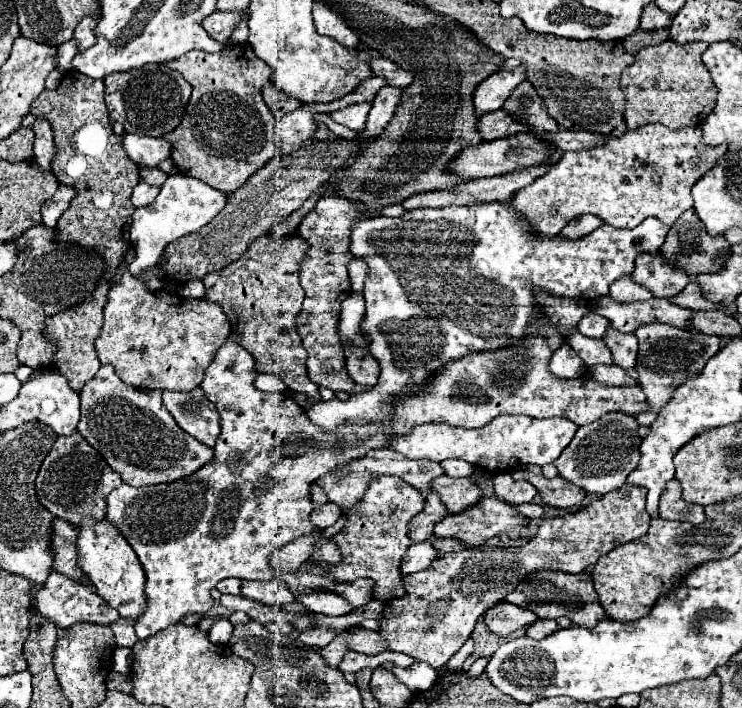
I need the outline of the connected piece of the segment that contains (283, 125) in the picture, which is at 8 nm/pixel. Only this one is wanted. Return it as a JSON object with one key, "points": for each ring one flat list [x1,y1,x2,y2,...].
{"points":[[342,98,330,104,304,104,298,110,282,116,278,120,278,136,284,144,300,146,302,142,308,142,314,132,316,132,316,122,314,122,314,112,334,112,342,108,344,102]]}

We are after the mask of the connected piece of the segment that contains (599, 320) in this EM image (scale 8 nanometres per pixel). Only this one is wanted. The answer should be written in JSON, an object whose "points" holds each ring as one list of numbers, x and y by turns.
{"points":[[588,312,588,314,580,320,577,328,584,336,601,339,604,338,608,326,610,326,610,322,606,322,606,318,602,318,602,316,594,314,594,312]]}

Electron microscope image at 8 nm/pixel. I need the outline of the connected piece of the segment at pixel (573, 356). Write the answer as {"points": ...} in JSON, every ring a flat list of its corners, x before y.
{"points":[[562,344,550,360,550,372,554,372,560,378,576,378,582,374,582,370,584,362,568,344]]}

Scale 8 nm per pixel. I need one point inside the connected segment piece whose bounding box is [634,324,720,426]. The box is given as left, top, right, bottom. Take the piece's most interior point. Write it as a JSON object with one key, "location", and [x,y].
{"location":[668,356]}

